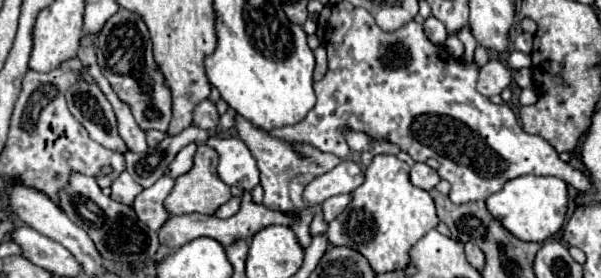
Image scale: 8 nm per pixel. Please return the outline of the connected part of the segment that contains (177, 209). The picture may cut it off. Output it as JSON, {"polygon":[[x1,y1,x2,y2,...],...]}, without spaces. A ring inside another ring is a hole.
{"polygon":[[199,145,195,153,195,163,191,171,175,179,175,187,171,195,165,199,165,207,171,215,189,215,189,213,203,213,203,215,213,215,213,211,227,203,231,199,229,185,225,185,219,175,217,175,217,163,219,163,219,153,213,147]]}

